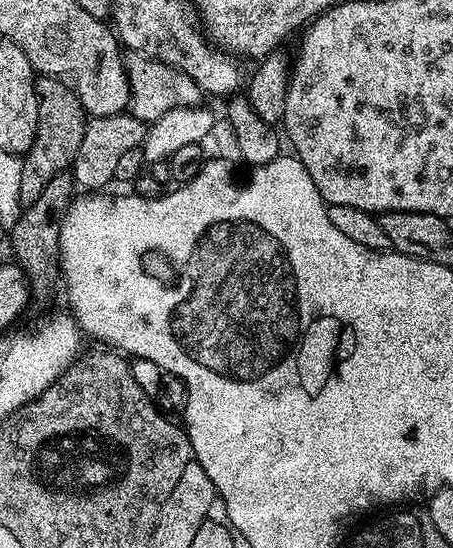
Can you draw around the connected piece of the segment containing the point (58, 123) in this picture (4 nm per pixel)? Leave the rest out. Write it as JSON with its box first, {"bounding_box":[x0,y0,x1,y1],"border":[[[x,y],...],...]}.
{"bounding_box":[21,85,89,207],"border":[[[55,85],[59,87],[38,88],[39,93],[39,116],[37,117],[37,137],[33,141],[31,148],[27,150],[26,155],[22,156],[23,164],[21,165],[21,205],[28,207],[41,197],[41,192],[57,173],[68,170],[77,157],[77,149],[81,149],[81,137],[85,137],[85,129],[89,122],[89,116],[81,101],[77,98],[74,90],[67,85]]]}

